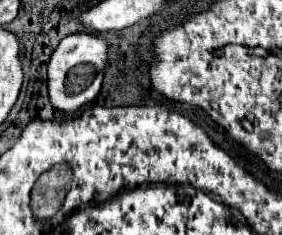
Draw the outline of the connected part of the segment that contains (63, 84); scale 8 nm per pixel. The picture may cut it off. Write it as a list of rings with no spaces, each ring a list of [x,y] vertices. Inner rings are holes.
[[[71,33],[67,35],[51,55],[49,61],[49,99],[59,111],[75,111],[81,105],[93,101],[101,91],[103,67],[109,61],[109,43],[93,33]]]

